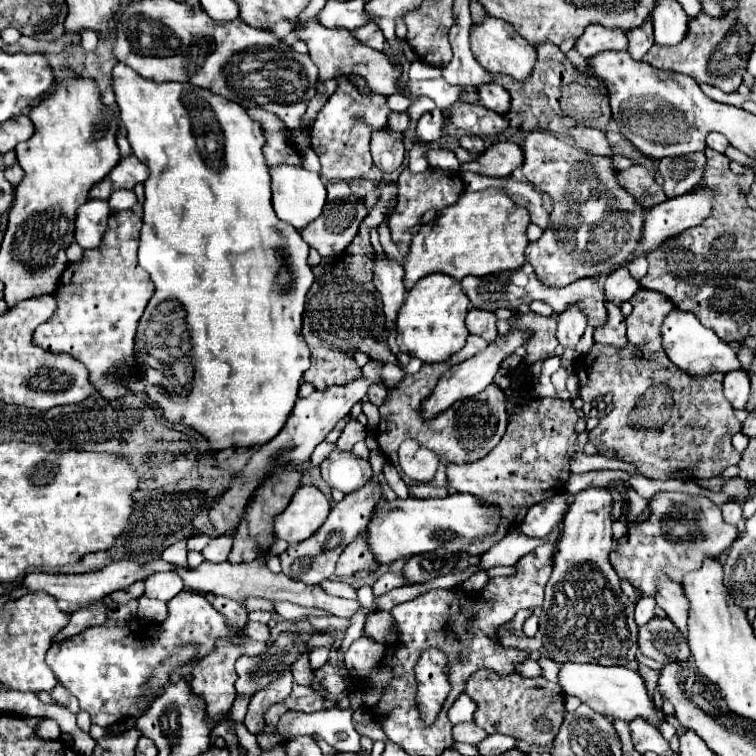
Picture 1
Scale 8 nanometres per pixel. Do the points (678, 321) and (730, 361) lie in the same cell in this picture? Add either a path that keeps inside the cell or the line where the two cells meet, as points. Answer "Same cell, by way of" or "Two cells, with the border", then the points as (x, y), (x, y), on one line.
Same cell, by way of (707, 342)

